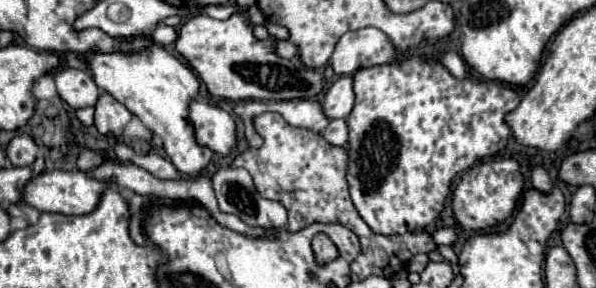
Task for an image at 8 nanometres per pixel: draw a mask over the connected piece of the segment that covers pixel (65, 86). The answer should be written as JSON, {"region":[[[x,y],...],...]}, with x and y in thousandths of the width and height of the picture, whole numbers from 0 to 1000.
{"region":[[[106,236],[106,243],[92,243],[89,271],[92,271],[96,326],[119,375],[159,368],[159,354],[166,340],[166,306],[146,243]]]}

